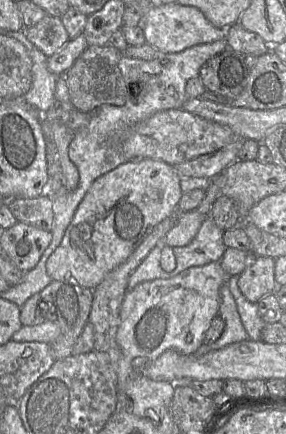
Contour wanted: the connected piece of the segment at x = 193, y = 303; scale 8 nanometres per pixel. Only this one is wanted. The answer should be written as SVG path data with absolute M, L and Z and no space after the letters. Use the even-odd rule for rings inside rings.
M210 262L190 267L167 279L139 283L126 292L116 333L116 342L122 352L117 389L124 389L132 378L144 376L143 370L167 350L192 355L199 349L211 321L218 316L219 290L228 277L220 262Z

